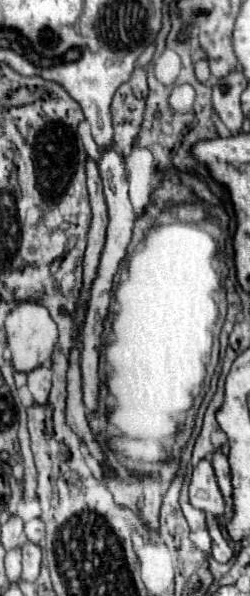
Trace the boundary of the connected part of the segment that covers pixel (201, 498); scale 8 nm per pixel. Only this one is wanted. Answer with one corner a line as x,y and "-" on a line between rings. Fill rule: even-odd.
202,459
192,473
190,503
196,509
202,509
204,513
212,513
216,517
222,517
226,513
226,503
218,489
212,463
208,459

